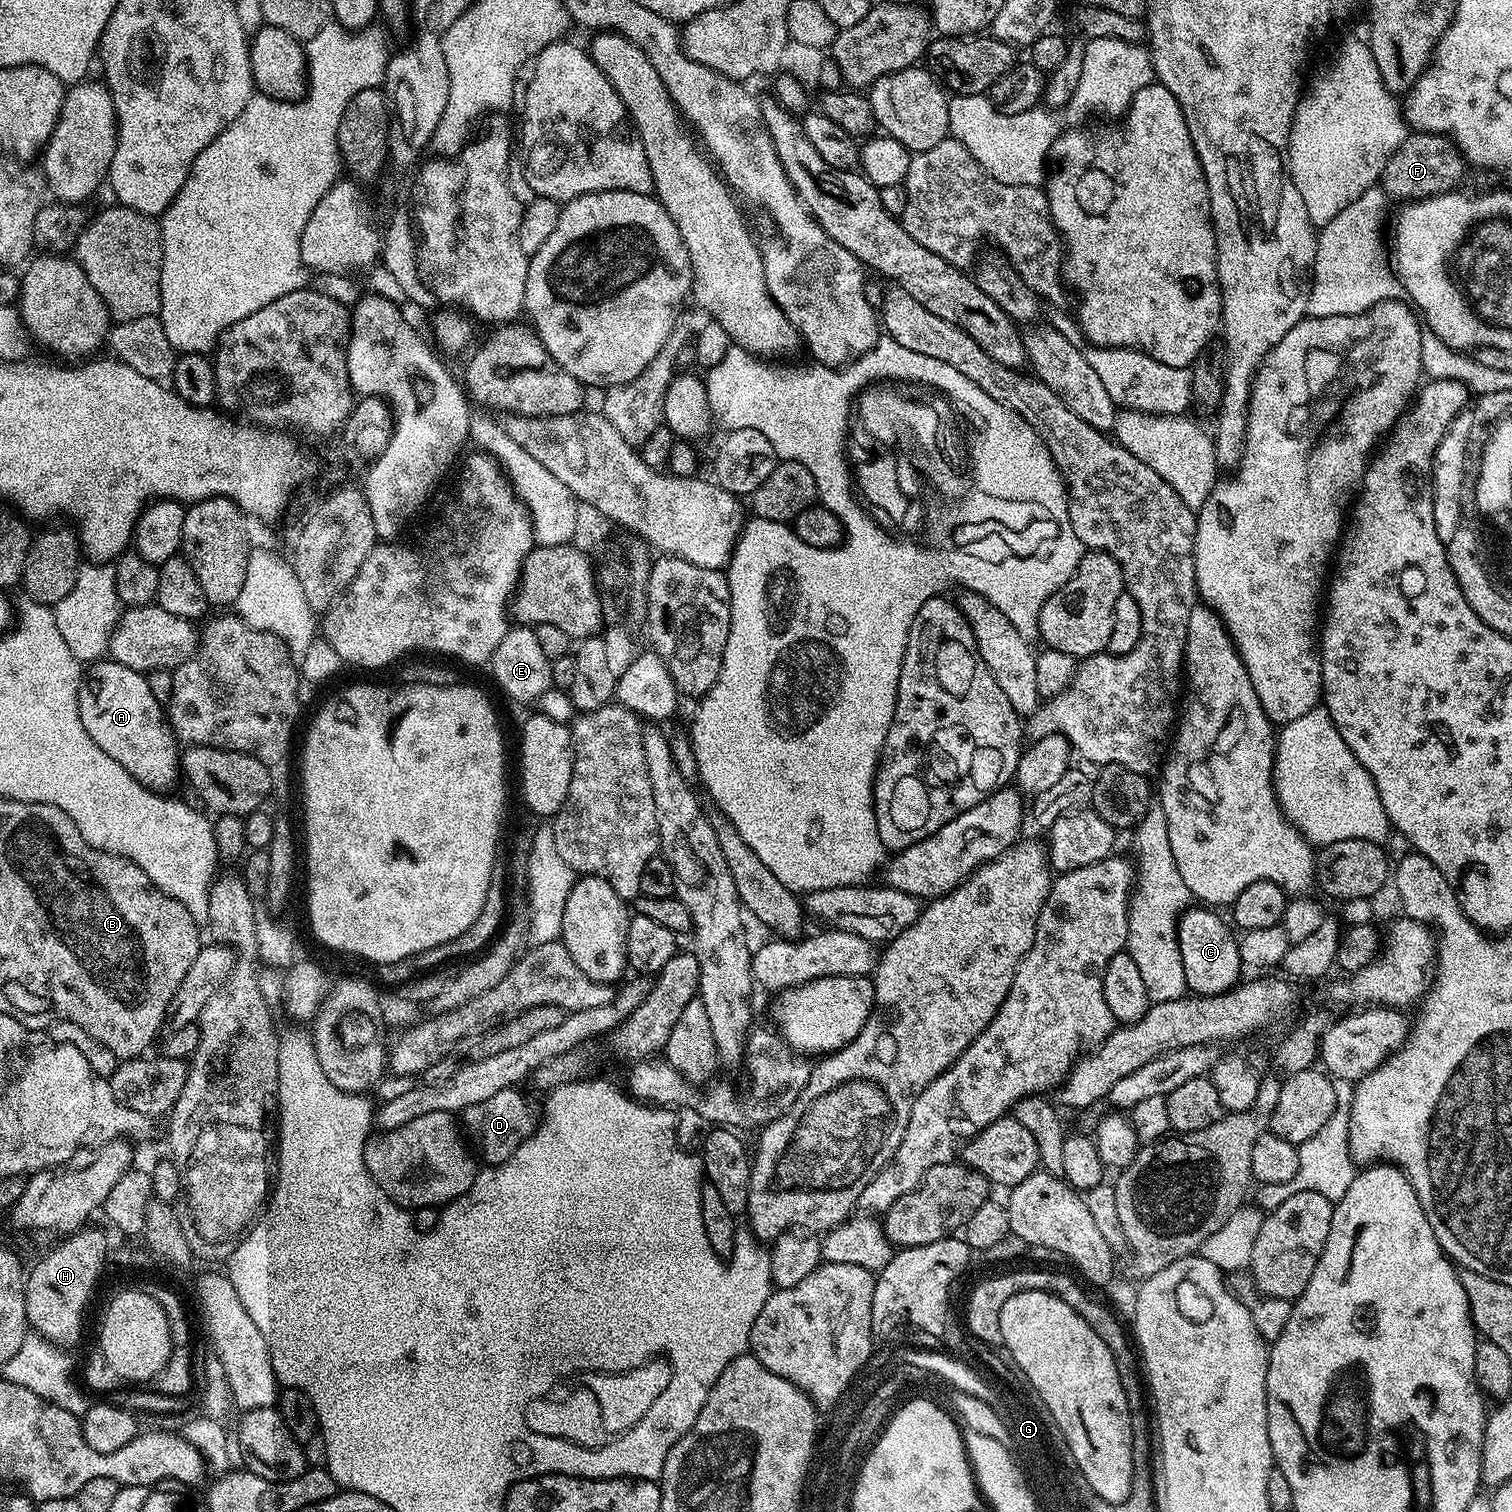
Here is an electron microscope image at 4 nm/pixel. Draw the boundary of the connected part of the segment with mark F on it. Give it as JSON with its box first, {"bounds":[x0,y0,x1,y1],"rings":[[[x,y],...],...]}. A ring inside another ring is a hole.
{"bounds":[1382,131,1466,201],"rings":[[[1417,131],[1409,135],[1400,149],[1386,162],[1382,188],[1393,201],[1425,200],[1427,196],[1440,196],[1444,192],[1459,189],[1464,168],[1466,169],[1465,158],[1451,136],[1439,132]]]}

